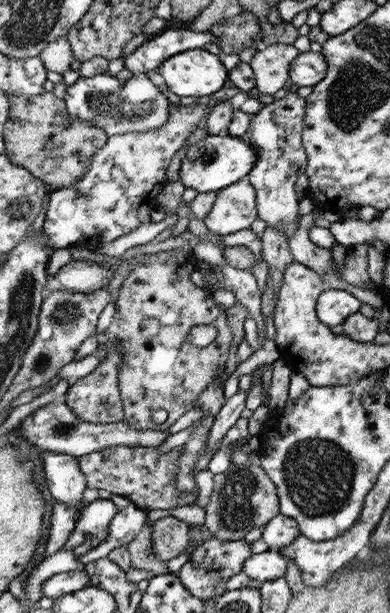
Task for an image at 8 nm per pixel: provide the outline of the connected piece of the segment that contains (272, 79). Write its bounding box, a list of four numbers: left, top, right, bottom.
[248,43,299,96]

